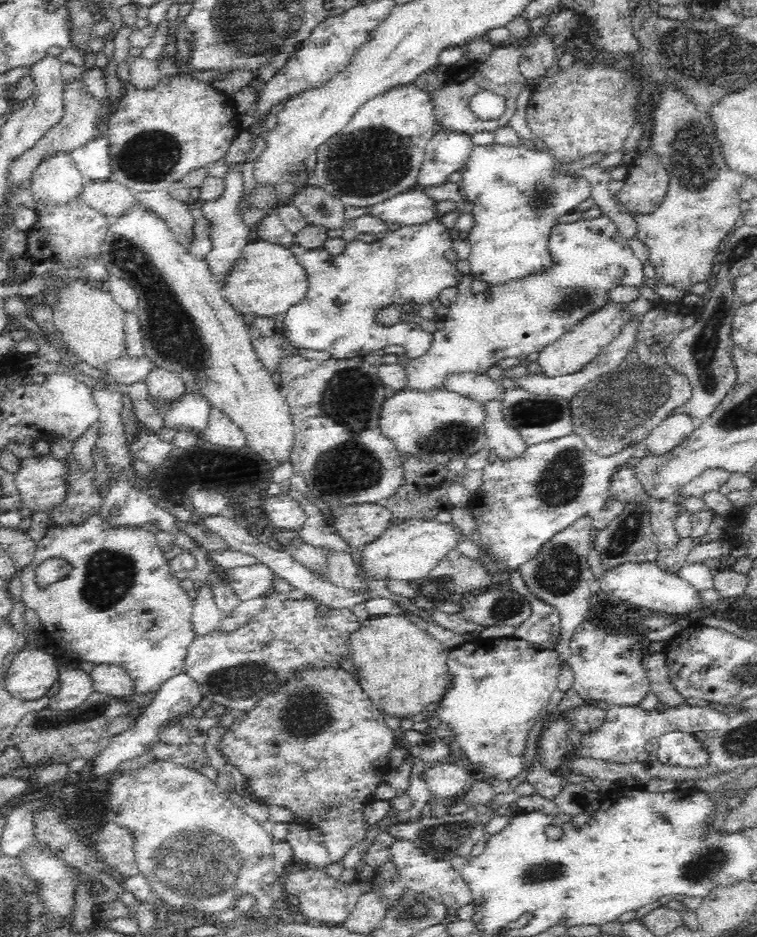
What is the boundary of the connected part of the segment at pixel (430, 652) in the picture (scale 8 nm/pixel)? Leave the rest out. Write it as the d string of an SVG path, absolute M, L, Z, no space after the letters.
M402 615L371 616L362 621L360 628L349 634L347 649L356 668L356 678L370 700L388 716L411 718L414 714L426 712L432 702L440 700L449 677L446 659L450 649L432 637L425 627L413 623Z

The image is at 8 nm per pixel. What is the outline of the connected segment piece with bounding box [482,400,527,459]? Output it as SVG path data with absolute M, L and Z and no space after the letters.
M488 400L482 403L482 407L484 407L486 446L491 448L500 459L514 458L515 455L519 455L527 446L516 429L503 418L503 402Z

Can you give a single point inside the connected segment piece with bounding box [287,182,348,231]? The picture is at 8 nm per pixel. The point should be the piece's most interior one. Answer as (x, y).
(316, 206)

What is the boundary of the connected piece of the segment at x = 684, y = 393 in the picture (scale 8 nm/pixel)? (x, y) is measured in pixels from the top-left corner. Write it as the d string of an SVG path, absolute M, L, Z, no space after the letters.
M660 300L642 316L637 342L626 358L622 360L622 364L591 380L582 390L578 390L578 393L570 398L572 432L586 443L586 446L596 457L612 457L630 446L637 447L643 444L652 430L666 418L677 413L677 409L691 399L692 386L689 379L669 366L665 358L665 351L676 336L695 326L700 318L702 318L700 308L687 306L681 300L675 303Z

